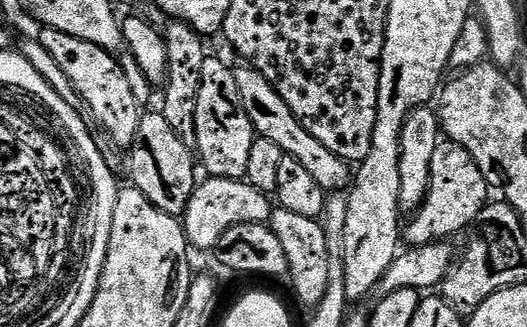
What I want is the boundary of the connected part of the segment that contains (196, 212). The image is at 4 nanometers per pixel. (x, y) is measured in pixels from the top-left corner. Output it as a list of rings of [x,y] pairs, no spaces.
[[[208,177],[205,180],[205,183],[204,180],[197,182],[182,216],[184,231],[193,248],[201,247],[202,250],[211,252],[226,233],[226,229],[234,229],[234,225],[243,223],[268,223],[271,220],[274,210],[273,200],[254,185],[250,185],[244,179]]]

